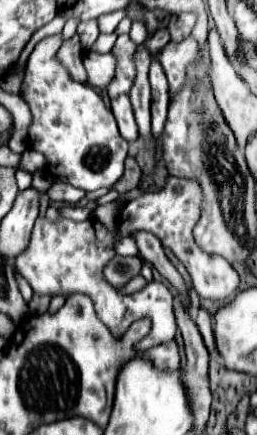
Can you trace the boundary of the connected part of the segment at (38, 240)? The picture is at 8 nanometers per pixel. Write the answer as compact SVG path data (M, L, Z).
M44 216L38 218L34 224L30 246L16 258L16 270L32 286L34 294L64 294L64 296L74 292L88 294L94 300L98 318L110 328L116 339L122 338L132 322L150 318L152 330L136 346L148 350L166 340L172 340L177 331L176 318L172 310L174 300L172 292L160 282L150 282L130 296L118 294L114 286L110 286L102 276L102 268L112 256L114 256L112 234L98 220L90 218L84 222L74 222L66 216L58 216L52 222Z

